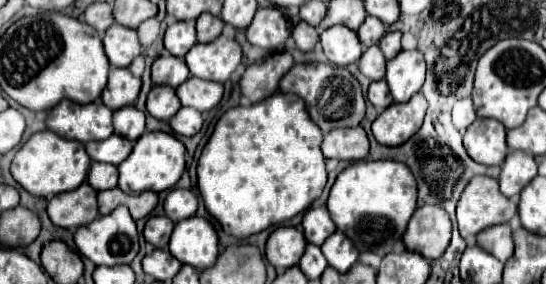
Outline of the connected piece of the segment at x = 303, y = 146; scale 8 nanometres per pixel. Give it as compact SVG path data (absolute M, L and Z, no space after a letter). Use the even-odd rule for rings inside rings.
M275 92L267 100L257 102L249 108L237 106L227 110L215 124L215 130L205 144L197 166L197 186L207 212L221 224L225 234L247 238L307 210L321 196L327 184L325 158L319 150L321 140L323 132L309 118L305 102L293 94L285 96L283 92Z

